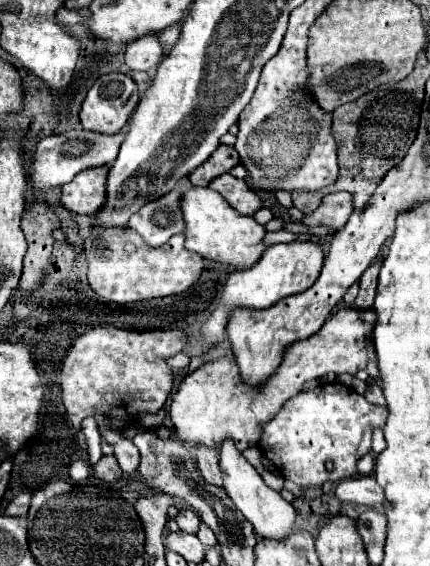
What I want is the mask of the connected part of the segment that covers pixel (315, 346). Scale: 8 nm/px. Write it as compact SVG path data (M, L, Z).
M340 309L340 311L336 311L334 315L330 315L330 319L324 323L324 327L318 333L314 333L312 337L308 337L304 341L296 341L296 343L288 345L284 349L284 355L282 355L282 365L260 387L250 387L248 383L242 381L240 369L238 369L234 359L218 359L218 361L204 363L200 369L196 369L194 373L184 377L184 381L180 383L178 391L172 397L168 415L176 427L176 439L180 443L186 443L192 447L194 445L220 447L222 439L232 437L238 451L244 451L244 449L254 447L258 443L260 433L262 433L260 431L262 423L268 423L284 407L284 403L290 397L296 397L302 391L306 381L320 379L328 373L356 375L360 369L366 371L370 377L378 377L380 375L378 373L378 361L376 361L376 353L370 345L370 335L372 335L374 323L376 323L376 315L370 309L366 309L366 311L362 311L362 309Z

